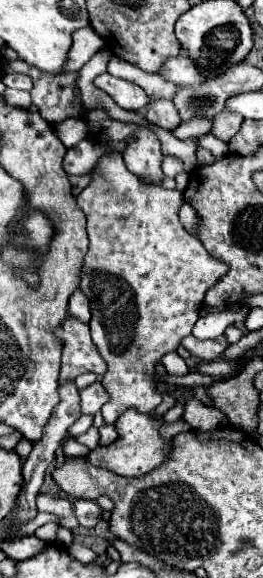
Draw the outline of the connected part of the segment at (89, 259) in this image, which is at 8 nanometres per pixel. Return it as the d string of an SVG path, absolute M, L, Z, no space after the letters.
M107 152L103 156L95 178L77 196L77 206L87 218L89 234L89 250L81 266L79 290L89 298L91 338L107 362L107 372L101 384L115 386L115 398L121 398L121 414L131 406L141 412L151 412L161 404L163 398L155 390L153 366L165 352L177 350L181 338L191 334L207 288L227 272L225 264L213 260L205 252L203 244L185 232L179 222L179 208L183 202L185 200L179 190L139 182L115 152Z

